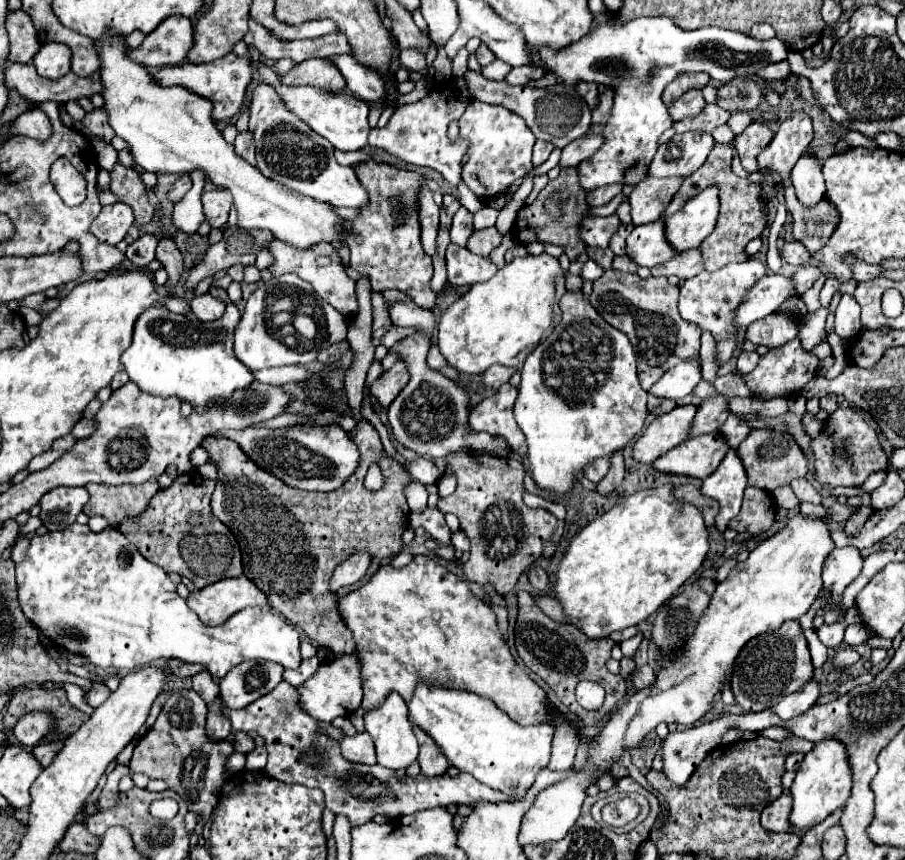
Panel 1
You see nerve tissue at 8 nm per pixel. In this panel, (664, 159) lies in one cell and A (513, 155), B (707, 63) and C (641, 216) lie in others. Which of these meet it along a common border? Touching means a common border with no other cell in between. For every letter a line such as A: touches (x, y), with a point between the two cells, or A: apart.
A: apart
B: touches (653, 158)
C: touches (665, 177)

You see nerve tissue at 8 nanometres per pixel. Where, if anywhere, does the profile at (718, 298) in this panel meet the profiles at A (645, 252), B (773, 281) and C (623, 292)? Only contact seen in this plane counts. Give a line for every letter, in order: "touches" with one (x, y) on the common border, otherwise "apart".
A: apart
B: touches (743, 300)
C: touches (682, 317)

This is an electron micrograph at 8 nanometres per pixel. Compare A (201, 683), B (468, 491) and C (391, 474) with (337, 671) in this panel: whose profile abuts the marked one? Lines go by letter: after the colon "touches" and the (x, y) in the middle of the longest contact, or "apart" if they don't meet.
A: apart
B: apart
C: touches (345, 653)

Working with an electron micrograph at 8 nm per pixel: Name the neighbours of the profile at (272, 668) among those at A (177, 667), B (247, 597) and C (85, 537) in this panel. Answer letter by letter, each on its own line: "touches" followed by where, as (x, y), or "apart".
A: apart
B: apart
C: touches (254, 660)

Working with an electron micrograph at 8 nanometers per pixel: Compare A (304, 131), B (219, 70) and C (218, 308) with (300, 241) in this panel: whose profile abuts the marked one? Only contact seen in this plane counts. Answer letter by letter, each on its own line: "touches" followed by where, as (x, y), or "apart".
A: touches (292, 189)
B: touches (185, 89)
C: apart

